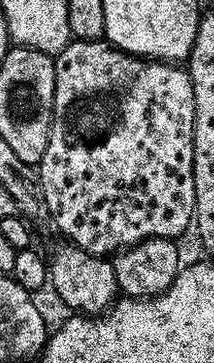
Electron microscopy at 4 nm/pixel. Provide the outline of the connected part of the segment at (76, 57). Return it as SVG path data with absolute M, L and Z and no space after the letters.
M106 39L77 40L61 50L55 61L55 118L49 136L49 146L37 165L39 188L51 211L51 220L57 231L70 243L94 256L110 257L124 248L140 244L142 240L165 238L175 240L195 219L195 191L193 190L193 82L186 67L175 62L160 62L150 58L136 58L121 52Z

